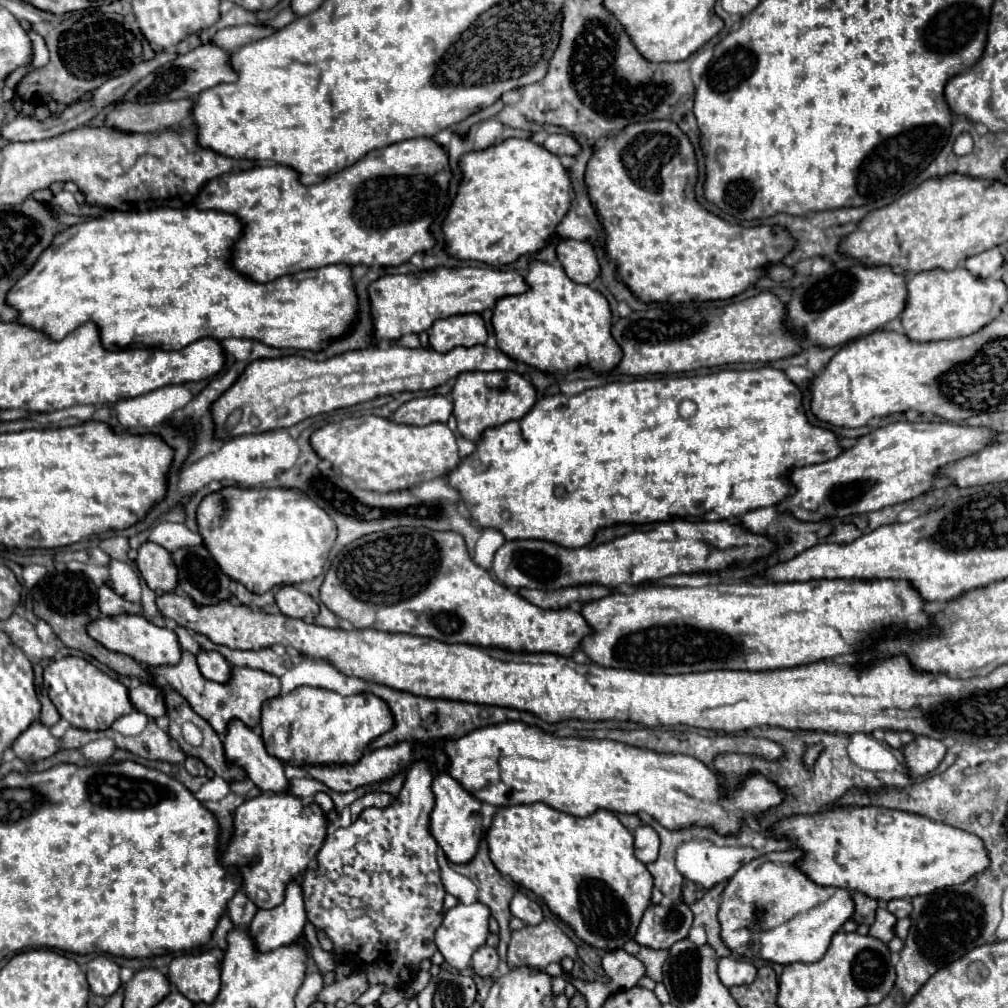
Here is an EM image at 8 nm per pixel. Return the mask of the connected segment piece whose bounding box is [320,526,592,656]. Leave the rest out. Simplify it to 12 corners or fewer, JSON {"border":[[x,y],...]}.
{"border":[[458,532],[348,544],[320,600],[354,628],[572,656],[580,612],[544,610]]}

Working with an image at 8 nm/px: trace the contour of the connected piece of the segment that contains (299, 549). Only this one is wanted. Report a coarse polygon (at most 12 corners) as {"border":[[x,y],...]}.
{"border":[[222,488],[198,532],[254,594],[320,576],[338,534],[292,488]]}

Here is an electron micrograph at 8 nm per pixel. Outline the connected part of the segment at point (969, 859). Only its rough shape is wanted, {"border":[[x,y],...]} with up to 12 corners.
{"border":[[880,806],[792,816],[816,884],[882,902],[990,866],[976,834]]}

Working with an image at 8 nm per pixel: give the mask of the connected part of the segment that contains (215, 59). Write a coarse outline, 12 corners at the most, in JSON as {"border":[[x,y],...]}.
{"border":[[200,44],[136,82],[120,102],[198,96],[236,82],[230,52]]}

